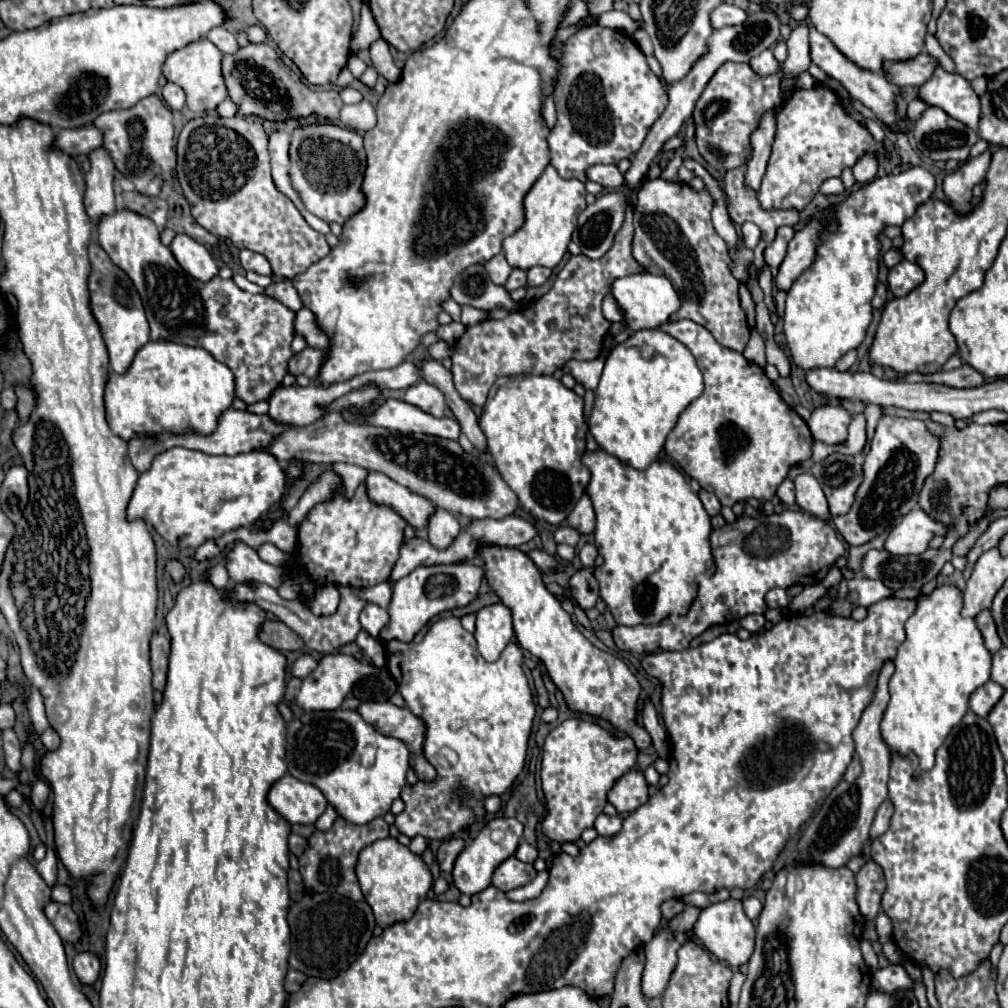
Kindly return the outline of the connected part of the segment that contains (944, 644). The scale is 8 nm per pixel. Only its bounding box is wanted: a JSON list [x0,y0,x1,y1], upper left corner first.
[882,584,992,774]

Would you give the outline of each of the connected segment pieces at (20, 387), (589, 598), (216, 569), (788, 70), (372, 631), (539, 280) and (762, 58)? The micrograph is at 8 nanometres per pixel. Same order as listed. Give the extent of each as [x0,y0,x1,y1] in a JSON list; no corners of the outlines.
[[14,384,34,422],[570,568,600,610],[210,562,228,588],[782,24,812,92],[360,604,390,638],[526,266,552,286],[750,50,780,76]]

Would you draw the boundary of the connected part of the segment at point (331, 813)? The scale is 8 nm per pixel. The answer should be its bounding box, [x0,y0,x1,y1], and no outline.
[314,806,338,830]

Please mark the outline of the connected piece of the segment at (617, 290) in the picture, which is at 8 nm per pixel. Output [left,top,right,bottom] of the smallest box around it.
[610,272,680,336]

